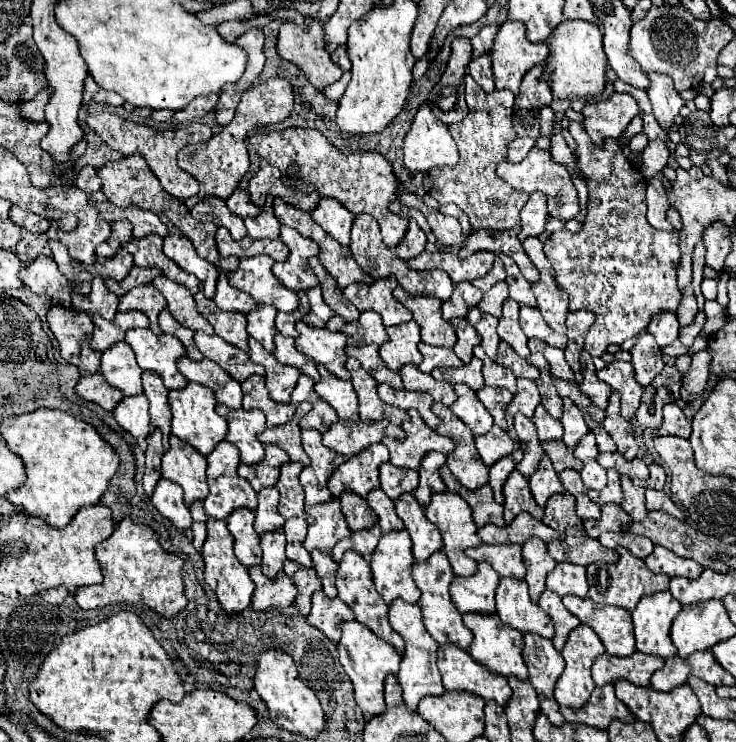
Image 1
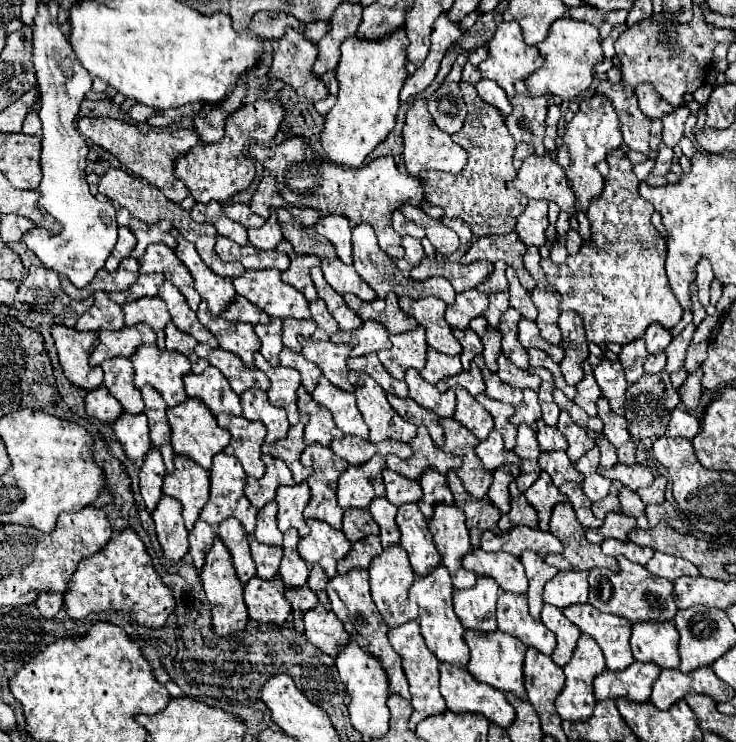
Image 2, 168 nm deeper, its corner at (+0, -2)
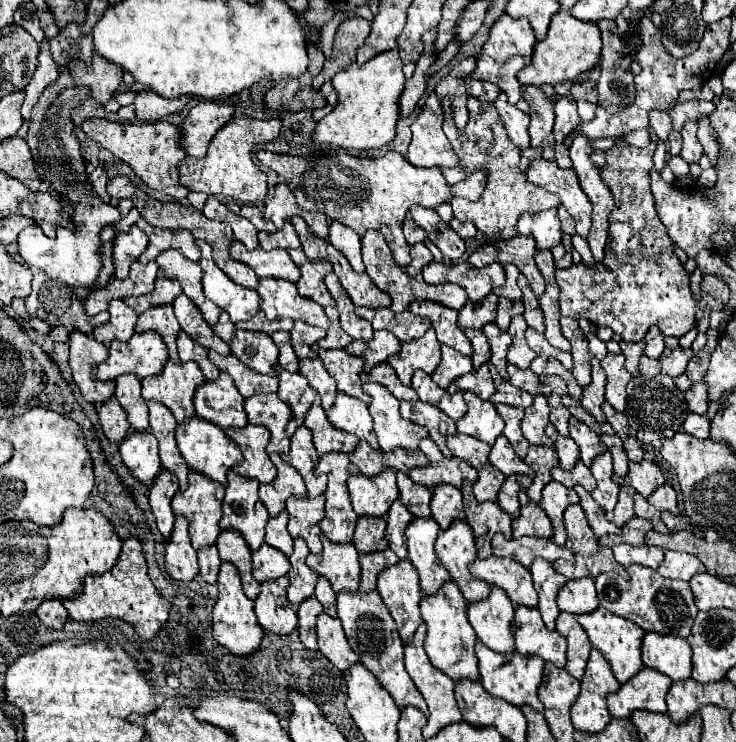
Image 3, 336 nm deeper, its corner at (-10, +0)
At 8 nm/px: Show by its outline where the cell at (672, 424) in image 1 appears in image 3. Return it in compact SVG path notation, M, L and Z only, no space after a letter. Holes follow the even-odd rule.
M688 413L686 421L684 421L684 431L688 431L690 435L694 435L698 439L708 439L708 435L710 435L710 421L704 415Z

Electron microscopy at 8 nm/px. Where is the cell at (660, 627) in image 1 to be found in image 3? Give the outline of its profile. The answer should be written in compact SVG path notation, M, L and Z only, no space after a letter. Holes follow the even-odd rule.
M646 633L642 643L642 661L676 681L686 681L692 671L692 649L686 639L672 635Z

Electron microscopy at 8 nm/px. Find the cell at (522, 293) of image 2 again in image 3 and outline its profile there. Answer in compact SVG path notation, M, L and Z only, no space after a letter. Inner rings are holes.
M524 275L518 277L518 287L522 291L522 301L524 301L524 319L528 323L528 327L532 327L538 333L544 333L544 319L540 313L540 305L538 299L534 297L534 293L530 291L530 285L526 281Z

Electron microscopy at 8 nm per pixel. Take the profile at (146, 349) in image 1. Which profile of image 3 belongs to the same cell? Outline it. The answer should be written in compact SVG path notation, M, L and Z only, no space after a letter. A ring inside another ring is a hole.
M172 363L164 365L164 373L160 377L146 377L142 381L142 397L146 401L158 401L166 405L178 423L188 421L194 415L194 391L204 383L198 365L188 363Z

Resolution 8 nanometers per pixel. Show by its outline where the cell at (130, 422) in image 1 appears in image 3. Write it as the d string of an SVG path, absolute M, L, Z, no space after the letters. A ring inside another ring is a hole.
M130 429L126 441L120 443L120 455L130 473L146 487L150 487L156 475L162 471L156 437L152 437L152 433L132 433Z

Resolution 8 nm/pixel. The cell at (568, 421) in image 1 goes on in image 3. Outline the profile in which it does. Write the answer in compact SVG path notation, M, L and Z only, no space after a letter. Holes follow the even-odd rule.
M574 417L570 419L570 437L580 447L580 459L588 467L592 465L592 461L596 459L596 455L600 455L602 451L606 451L606 447L600 441L600 437L596 433L592 433L584 423L576 421Z

